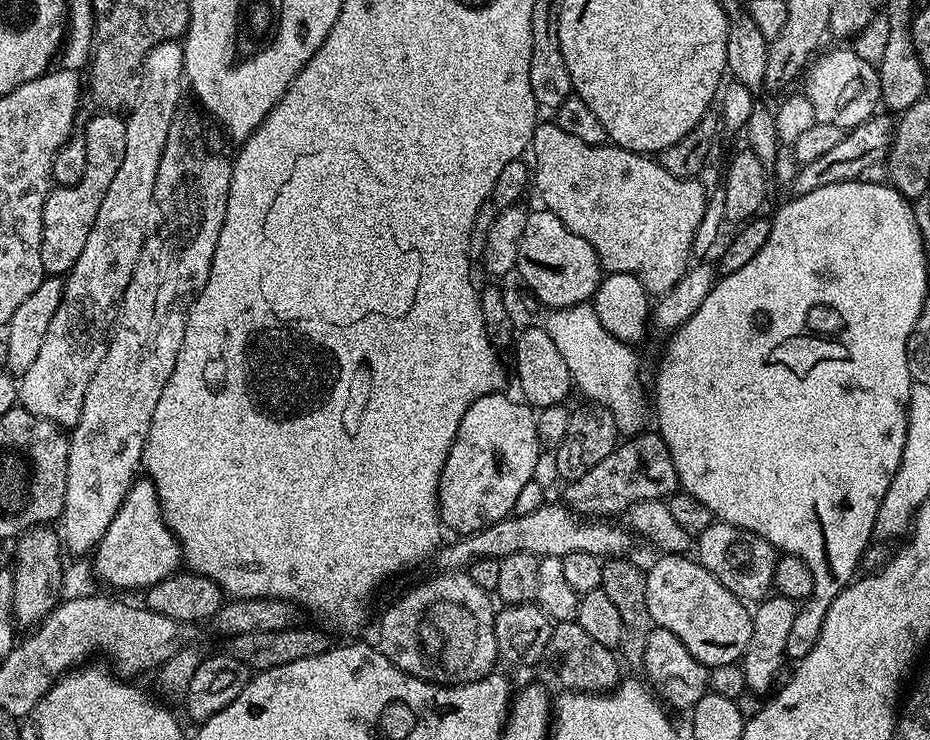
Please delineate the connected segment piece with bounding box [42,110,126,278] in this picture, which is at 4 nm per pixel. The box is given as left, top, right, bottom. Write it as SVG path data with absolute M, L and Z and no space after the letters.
M103 110L93 116L96 117L82 129L86 142L86 170L82 170L82 178L74 186L53 187L42 210L42 266L50 276L67 277L74 262L78 262L90 226L98 218L98 206L102 206L102 198L106 198L106 190L110 190L110 182L114 182L114 174L118 174L118 166L122 166L126 154L125 117Z

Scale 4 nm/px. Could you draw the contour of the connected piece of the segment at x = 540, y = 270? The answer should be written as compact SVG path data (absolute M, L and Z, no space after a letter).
M547 210L529 211L526 218L526 231L522 234L522 242L518 246L518 262L516 272L524 279L524 284L536 295L540 304L545 304L545 309L569 308L575 304L586 304L596 294L596 287L602 279L600 259L596 256L594 246L586 242L586 238L578 238L562 223L557 216Z

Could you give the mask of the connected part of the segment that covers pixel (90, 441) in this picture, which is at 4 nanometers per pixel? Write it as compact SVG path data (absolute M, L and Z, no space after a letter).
M177 111L170 122L170 134L166 134L166 150L162 150L162 162L158 162L158 178L154 182L154 208L158 216L164 219L164 229L157 236L149 235L138 254L134 274L120 299L120 310L116 313L108 349L94 378L90 378L90 386L82 402L82 414L70 432L66 502L58 521L58 532L63 547L67 551L69 548L76 558L91 553L99 544L102 534L106 534L110 522L114 522L114 514L118 514L126 494L132 489L141 471L150 422L154 418L154 406L158 406L162 389L166 382L170 382L170 374L174 374L174 362L178 358L184 337L181 325L175 324L172 319L180 304L187 305L206 286L210 278L210 266L214 262L214 246L226 218L232 160L211 152L200 141L199 118L192 112L184 111Z

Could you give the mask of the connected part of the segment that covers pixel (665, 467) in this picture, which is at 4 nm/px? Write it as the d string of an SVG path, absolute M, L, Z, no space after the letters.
M645 430L617 443L611 454L594 466L594 470L586 470L586 474L571 481L567 487L562 500L573 512L585 518L616 518L619 512L620 515L627 513L634 502L664 500L672 496L677 491L678 481L670 450L659 431Z

